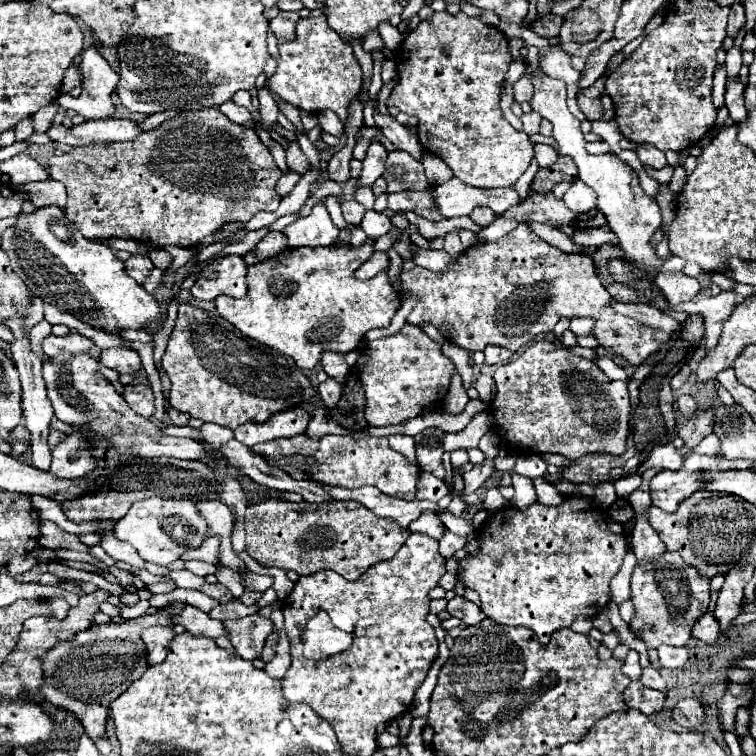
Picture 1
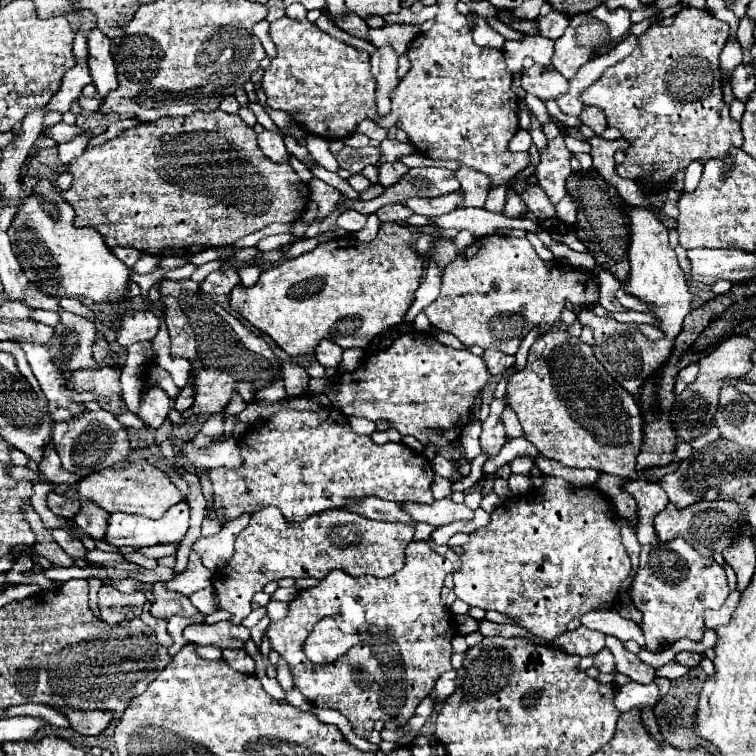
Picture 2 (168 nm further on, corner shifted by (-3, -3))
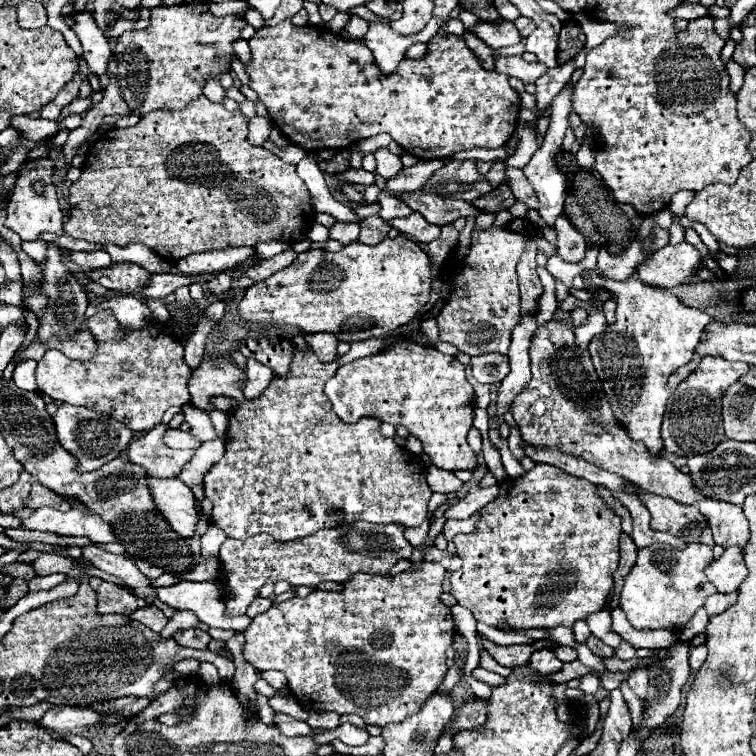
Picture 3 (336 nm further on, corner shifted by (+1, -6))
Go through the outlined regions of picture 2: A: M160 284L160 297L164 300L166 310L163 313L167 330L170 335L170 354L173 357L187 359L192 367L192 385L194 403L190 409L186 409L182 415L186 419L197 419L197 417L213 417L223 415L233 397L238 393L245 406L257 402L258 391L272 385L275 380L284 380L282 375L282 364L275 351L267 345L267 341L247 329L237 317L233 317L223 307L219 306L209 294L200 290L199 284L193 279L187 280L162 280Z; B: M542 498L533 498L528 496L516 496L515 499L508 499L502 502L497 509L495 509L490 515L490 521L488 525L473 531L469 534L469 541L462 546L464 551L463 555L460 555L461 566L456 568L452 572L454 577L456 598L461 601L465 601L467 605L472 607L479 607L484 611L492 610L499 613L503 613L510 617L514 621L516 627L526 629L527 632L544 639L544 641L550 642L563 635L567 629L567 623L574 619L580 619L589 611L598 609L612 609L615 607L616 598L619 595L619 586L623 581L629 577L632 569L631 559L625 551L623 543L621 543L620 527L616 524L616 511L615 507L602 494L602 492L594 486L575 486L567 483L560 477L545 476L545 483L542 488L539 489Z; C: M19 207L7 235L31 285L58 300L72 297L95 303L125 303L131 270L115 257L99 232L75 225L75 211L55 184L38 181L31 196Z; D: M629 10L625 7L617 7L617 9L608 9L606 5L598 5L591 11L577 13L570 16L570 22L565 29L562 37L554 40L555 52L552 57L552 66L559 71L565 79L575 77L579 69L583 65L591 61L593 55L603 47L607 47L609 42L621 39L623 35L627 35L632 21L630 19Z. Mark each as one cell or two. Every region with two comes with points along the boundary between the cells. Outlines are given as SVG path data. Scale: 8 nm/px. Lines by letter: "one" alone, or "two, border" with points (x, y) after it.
A: one
B: one
C: one
D: one

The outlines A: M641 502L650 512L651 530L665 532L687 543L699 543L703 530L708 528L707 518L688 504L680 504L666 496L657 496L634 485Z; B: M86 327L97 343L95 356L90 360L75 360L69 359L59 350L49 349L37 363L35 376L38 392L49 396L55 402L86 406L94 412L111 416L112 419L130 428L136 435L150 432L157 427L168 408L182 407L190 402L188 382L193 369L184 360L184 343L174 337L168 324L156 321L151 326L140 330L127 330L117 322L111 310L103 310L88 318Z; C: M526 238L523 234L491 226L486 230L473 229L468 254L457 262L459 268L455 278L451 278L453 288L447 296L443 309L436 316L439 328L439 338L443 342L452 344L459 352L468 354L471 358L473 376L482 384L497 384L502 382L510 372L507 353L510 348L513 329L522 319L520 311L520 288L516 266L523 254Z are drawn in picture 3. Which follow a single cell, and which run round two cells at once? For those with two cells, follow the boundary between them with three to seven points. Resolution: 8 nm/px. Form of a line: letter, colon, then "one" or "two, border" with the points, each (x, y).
A: one
B: one
C: two, border (505, 355), (497, 352), (486, 352), (472, 357)

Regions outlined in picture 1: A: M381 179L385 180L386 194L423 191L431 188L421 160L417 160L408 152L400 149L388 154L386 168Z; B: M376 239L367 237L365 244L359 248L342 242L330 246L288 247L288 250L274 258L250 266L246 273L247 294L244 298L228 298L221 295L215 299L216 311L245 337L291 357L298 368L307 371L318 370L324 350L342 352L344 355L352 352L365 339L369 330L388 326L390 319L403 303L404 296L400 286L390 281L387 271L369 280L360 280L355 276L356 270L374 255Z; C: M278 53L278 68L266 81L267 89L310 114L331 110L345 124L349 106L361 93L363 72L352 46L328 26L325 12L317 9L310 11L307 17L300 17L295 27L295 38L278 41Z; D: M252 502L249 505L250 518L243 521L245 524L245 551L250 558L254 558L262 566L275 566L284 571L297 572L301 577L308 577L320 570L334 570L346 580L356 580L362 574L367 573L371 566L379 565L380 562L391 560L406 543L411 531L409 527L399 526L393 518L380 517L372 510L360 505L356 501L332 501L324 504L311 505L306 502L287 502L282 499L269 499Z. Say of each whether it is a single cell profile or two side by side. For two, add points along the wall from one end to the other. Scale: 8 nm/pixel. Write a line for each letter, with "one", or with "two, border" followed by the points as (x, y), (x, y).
A: one
B: one
C: one
D: one

